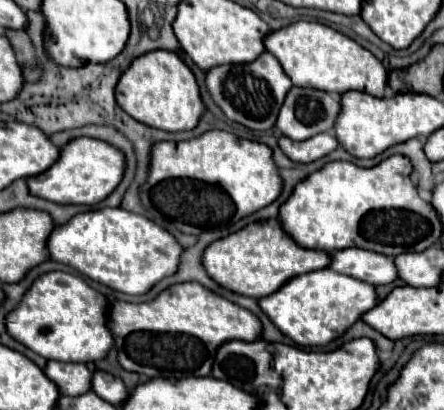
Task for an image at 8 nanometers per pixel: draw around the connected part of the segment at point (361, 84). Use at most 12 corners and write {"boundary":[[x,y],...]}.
{"boundary":[[298,21],[266,51],[298,87],[384,95],[388,73],[328,25]]}

